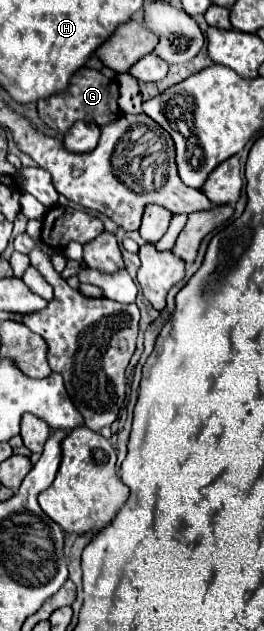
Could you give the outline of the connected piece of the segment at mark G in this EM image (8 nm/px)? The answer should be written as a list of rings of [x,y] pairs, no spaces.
[[[82,68],[82,72],[76,72],[76,76],[72,76],[72,88],[68,88],[68,92],[60,92],[56,96],[50,96],[48,100],[38,102],[38,116],[48,128],[60,134],[68,132],[76,120],[82,120],[88,124],[94,122],[96,126],[106,126],[110,122],[116,122],[122,116],[122,110],[118,106],[118,96],[120,96],[118,80],[106,78],[98,70]]]

